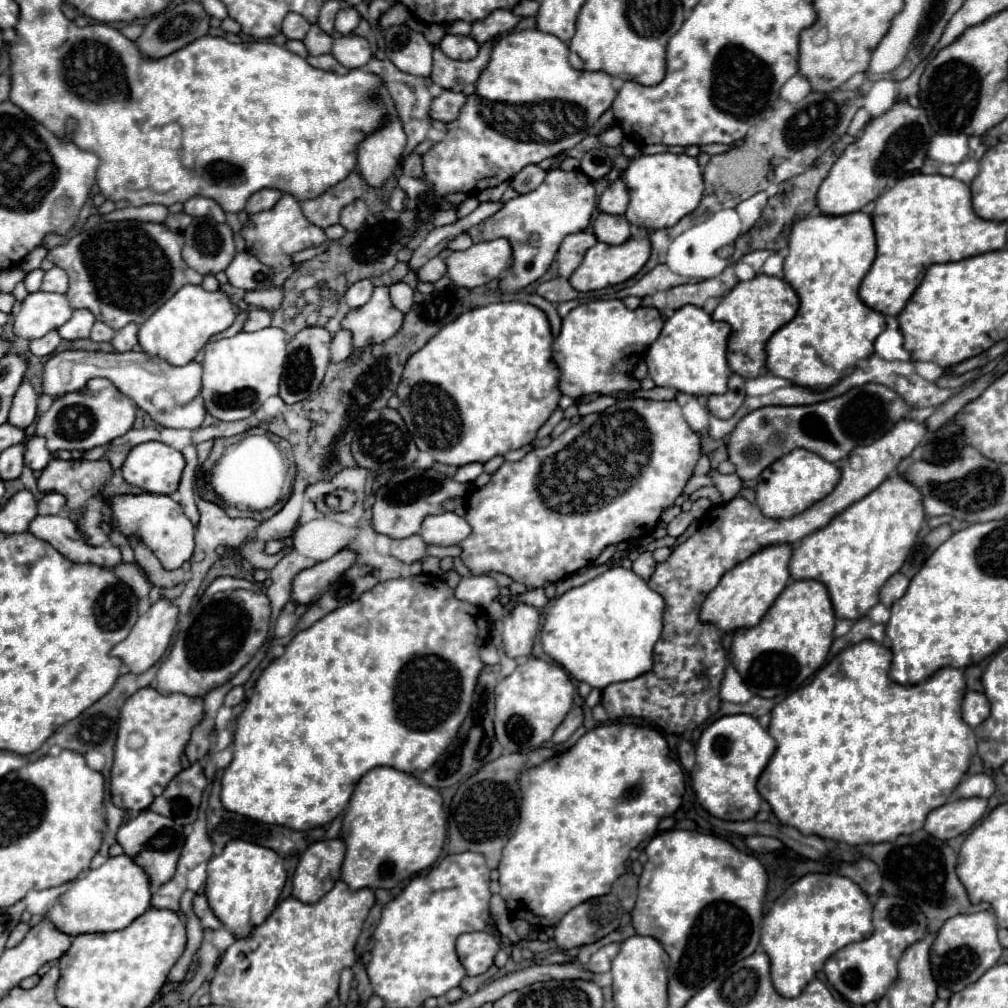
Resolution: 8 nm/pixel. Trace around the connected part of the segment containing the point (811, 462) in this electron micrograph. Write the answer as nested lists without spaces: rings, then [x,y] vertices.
[[[796,449],[760,473],[756,485],[756,503],[766,517],[790,519],[792,515],[806,511],[812,503],[824,499],[824,495],[828,495],[832,487],[836,487],[838,479],[840,469],[834,463],[824,461],[820,455],[812,451]]]

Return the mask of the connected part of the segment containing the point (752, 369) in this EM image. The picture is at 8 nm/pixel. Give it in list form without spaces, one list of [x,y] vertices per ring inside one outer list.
[[[756,275],[750,281],[738,283],[728,295],[722,297],[720,305],[712,313],[712,319],[726,321],[732,327],[728,337],[728,367],[732,373],[744,379],[756,379],[768,375],[766,367],[766,343],[772,333],[784,327],[798,311],[798,295],[796,291],[780,277]]]

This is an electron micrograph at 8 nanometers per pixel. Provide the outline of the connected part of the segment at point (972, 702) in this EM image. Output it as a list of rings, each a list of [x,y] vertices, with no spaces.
[[[968,691],[964,697],[964,703],[962,703],[962,719],[970,727],[978,727],[988,717],[990,717],[990,703],[988,703],[986,695]]]

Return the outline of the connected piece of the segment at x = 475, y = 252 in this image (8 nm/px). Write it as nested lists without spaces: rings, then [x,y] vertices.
[[[508,239],[474,243],[466,251],[454,251],[446,259],[446,275],[456,287],[484,285],[510,267],[512,249]]]

